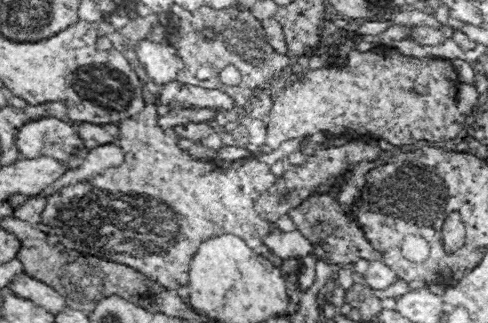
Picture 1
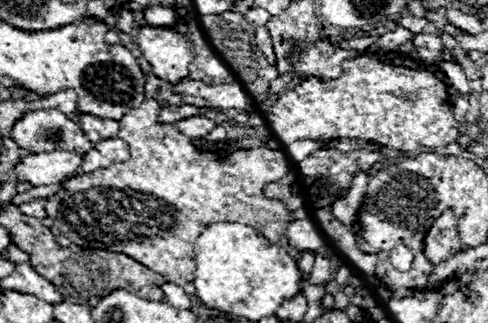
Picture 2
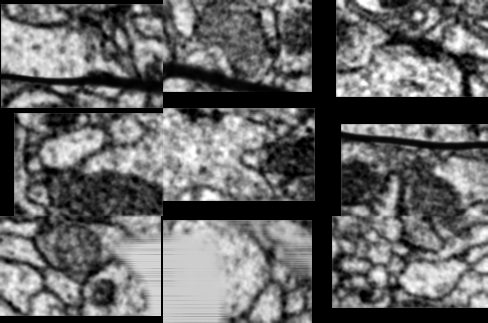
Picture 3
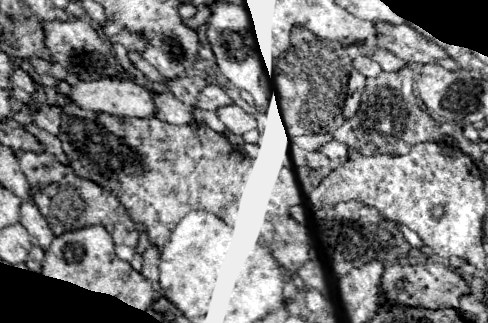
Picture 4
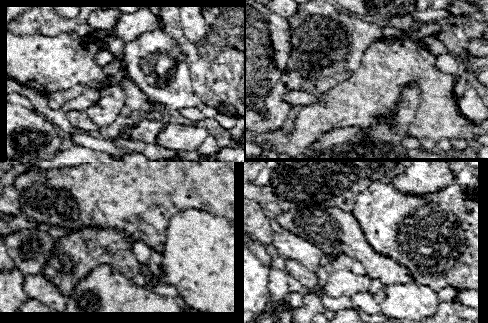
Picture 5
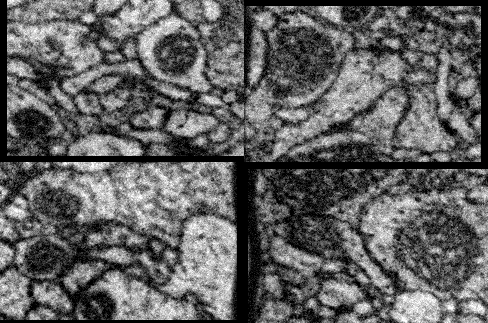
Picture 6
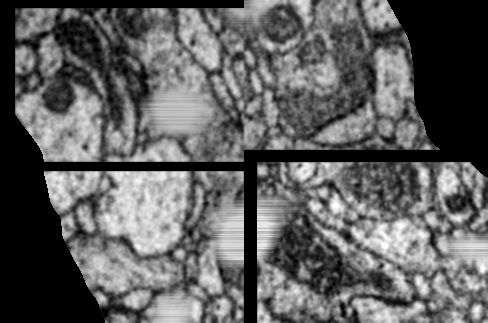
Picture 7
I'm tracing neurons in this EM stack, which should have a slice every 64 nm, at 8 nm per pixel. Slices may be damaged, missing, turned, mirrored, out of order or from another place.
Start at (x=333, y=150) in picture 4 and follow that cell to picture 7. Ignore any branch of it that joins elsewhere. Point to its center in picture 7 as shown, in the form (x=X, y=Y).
(x=337, y=207)

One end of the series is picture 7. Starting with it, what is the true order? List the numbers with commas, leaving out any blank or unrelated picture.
7, 6, 5, 4, 3, 2, 1

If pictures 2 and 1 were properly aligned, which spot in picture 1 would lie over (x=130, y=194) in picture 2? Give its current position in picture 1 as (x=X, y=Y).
(x=122, y=200)

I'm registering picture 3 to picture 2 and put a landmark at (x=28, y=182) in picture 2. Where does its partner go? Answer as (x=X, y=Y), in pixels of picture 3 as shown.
(x=38, y=168)

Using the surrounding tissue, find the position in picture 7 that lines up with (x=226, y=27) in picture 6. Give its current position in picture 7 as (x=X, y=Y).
(x=325, y=54)

